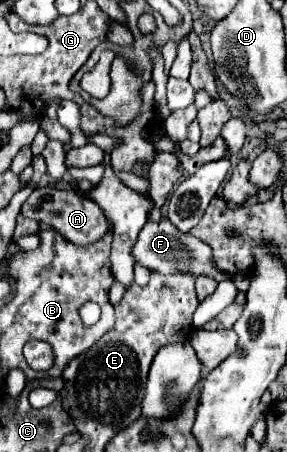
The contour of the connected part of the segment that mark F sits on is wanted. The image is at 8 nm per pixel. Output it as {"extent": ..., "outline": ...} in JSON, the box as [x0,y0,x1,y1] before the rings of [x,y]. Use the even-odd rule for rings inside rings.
{"extent":[132,219,226,281],"outline":[[[162,219],[158,223],[146,223],[144,229],[140,231],[138,235],[138,241],[132,249],[134,253],[134,259],[136,263],[140,263],[142,267],[148,267],[148,269],[154,269],[158,273],[176,273],[176,269],[182,269],[182,271],[192,271],[194,275],[210,275],[214,277],[216,281],[222,281],[226,279],[226,273],[220,273],[212,261],[212,251],[206,243],[198,241],[196,237],[192,237],[190,233],[180,233],[168,219]]]}

